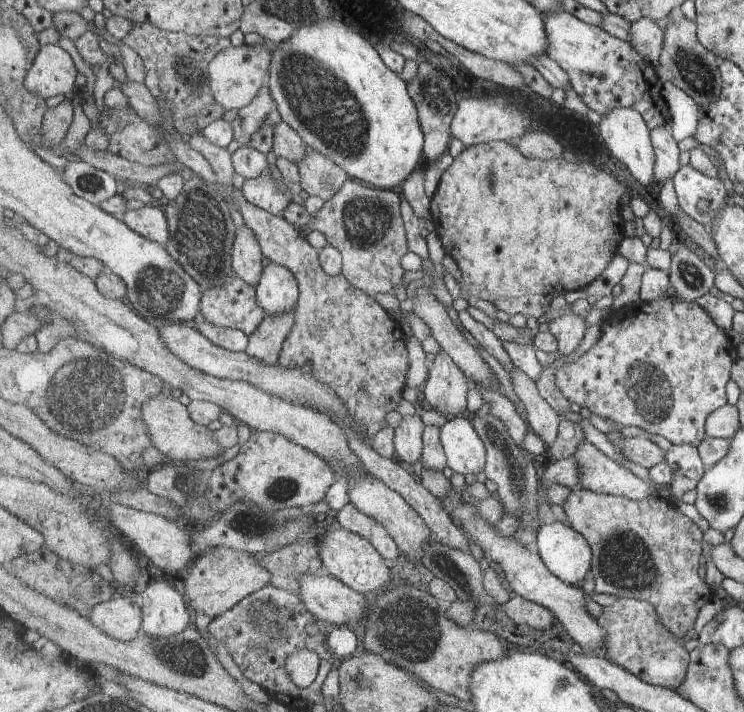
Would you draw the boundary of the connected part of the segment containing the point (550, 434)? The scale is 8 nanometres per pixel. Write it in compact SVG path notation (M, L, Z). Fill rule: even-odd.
M515 368L509 374L516 395L525 408L525 419L530 430L548 447L551 446L557 441L560 422L563 419L547 400L541 398L541 394L537 392L537 384L525 372Z

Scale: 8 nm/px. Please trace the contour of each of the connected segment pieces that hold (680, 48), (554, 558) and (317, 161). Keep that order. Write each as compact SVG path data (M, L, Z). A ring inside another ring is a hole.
M669 17L669 26L665 29L665 42L660 56L659 66L655 68L656 73L663 79L669 80L693 97L700 106L719 102L723 88L722 64L724 59L714 51L709 50L699 40L697 34L698 26L696 21L689 21L683 17L679 22L674 22Z
M557 521L542 525L537 542L543 563L563 583L579 586L591 575L594 553L587 540L570 524Z
M308 148L308 156L297 163L302 177L302 190L310 197L329 201L350 179L339 166L336 166L322 153Z

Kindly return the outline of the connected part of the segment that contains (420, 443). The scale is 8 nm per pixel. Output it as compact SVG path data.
M418 410L413 416L402 418L396 428L394 446L396 447L397 460L406 467L415 465L417 460L422 459L424 452L424 431L426 430Z

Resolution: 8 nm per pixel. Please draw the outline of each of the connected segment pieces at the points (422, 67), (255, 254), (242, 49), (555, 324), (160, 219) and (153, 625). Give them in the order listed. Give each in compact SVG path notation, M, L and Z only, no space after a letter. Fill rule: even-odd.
M419 61L418 74L408 84L411 99L418 107L419 117L422 120L423 131L426 132L426 146L424 147L424 157L426 163L437 161L449 151L452 135L452 123L458 112L457 96L451 86L451 78L443 80L443 74L435 70L429 62Z
M245 223L236 237L232 258L235 275L249 285L258 286L264 272L264 255L256 235Z
M244 45L227 47L220 51L208 67L211 70L211 87L214 100L224 111L238 112L251 105L261 88L269 81L267 70L272 66L272 55L261 46Z
M567 312L548 324L549 331L557 338L562 355L571 354L583 342L587 327L585 318L573 312Z
M149 204L141 209L126 211L123 221L137 234L165 246L171 239L168 217Z
M168 577L164 582L154 581L142 588L142 625L144 634L170 642L175 634L183 633L193 623L193 614L186 606L186 600L179 585Z

